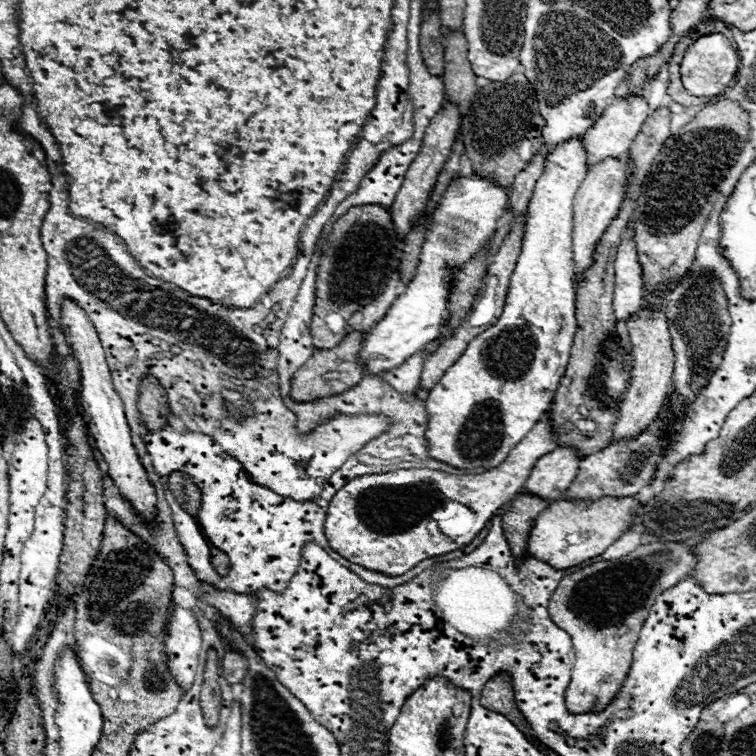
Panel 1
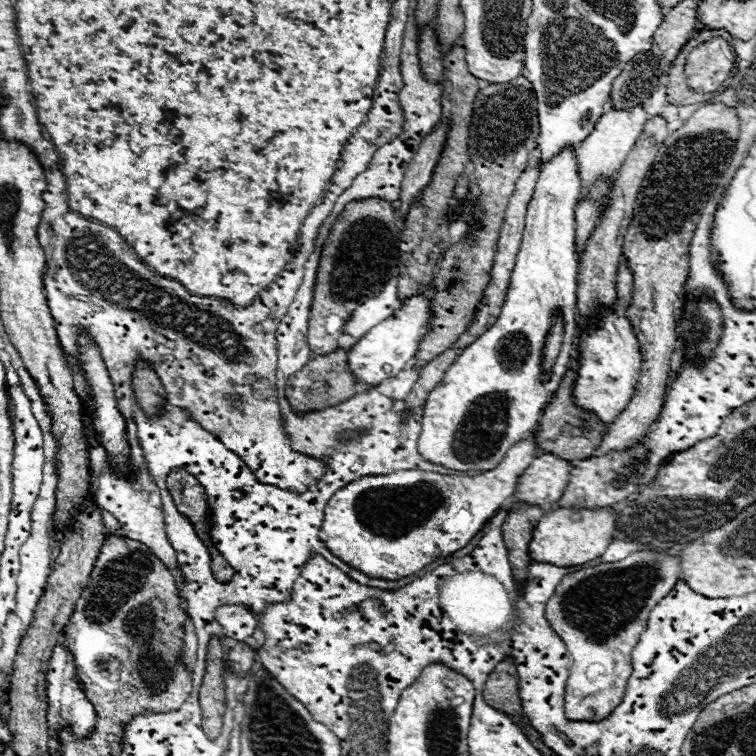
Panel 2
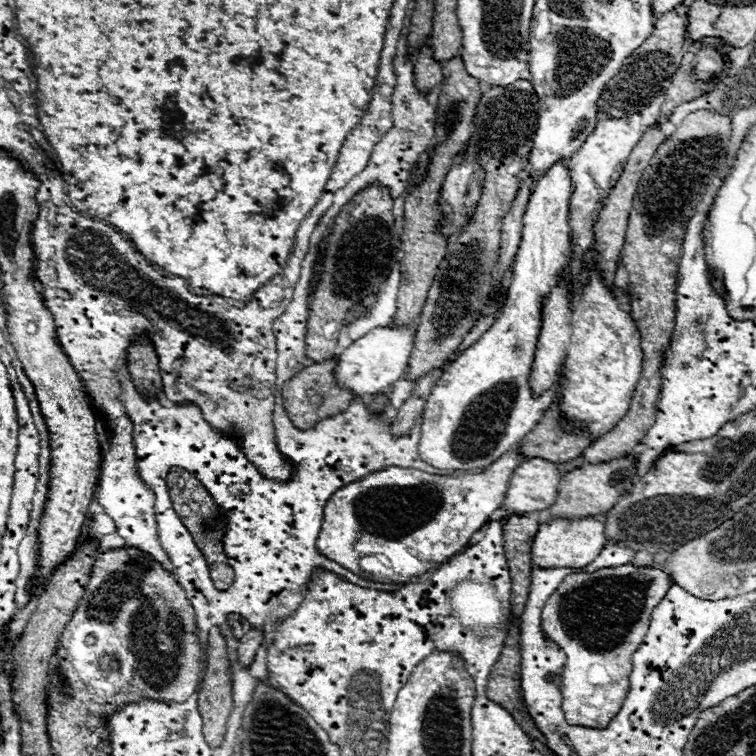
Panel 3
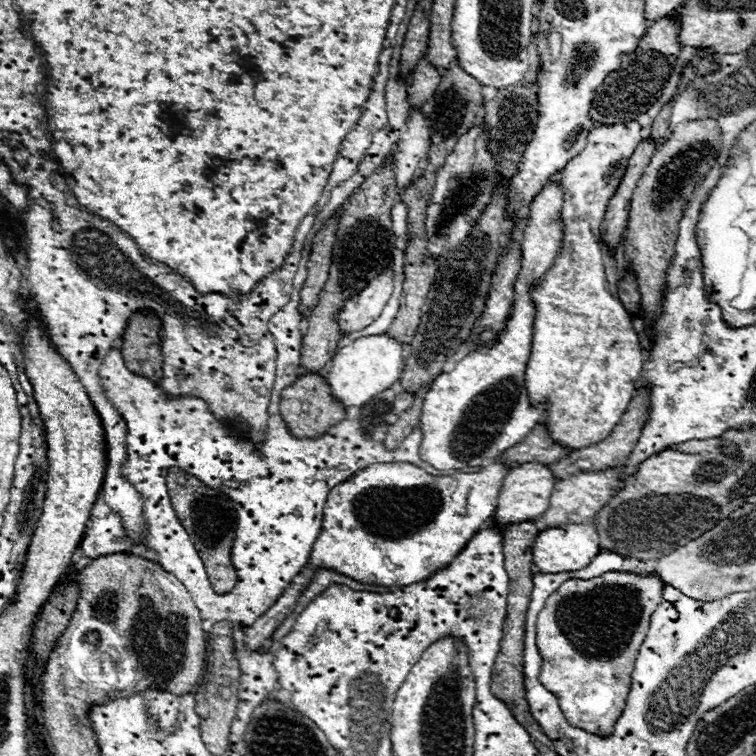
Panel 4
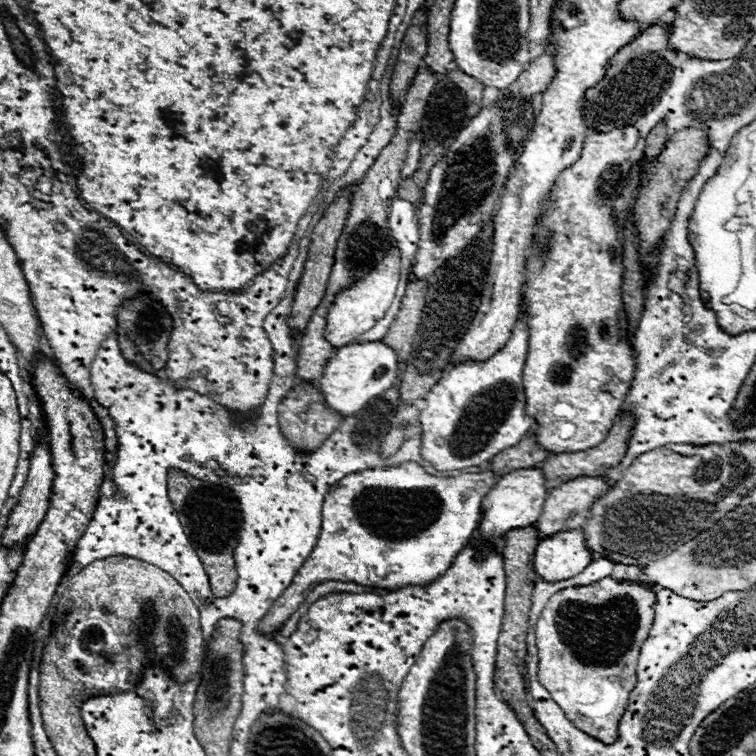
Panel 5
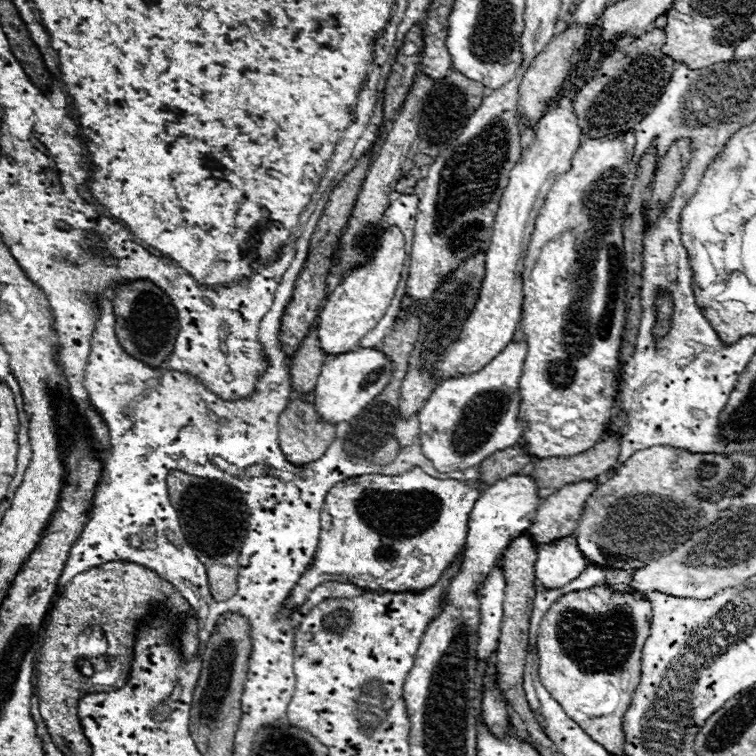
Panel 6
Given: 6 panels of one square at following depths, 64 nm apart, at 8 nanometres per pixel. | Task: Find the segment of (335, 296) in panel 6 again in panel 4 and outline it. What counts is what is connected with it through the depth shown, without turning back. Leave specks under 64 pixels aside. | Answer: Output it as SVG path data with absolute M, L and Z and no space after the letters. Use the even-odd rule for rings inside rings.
M390 262L388 268L382 274L378 274L364 290L360 290L358 294L350 296L344 302L340 314L336 316L340 336L360 332L366 326L370 326L382 314L388 298L392 296L392 290L394 290L394 270Z

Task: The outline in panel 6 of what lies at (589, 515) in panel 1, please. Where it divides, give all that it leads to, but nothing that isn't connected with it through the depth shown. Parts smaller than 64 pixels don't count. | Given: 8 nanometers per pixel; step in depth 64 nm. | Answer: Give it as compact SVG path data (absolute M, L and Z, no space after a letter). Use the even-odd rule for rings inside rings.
M566 536L552 544L538 548L536 560L536 578L542 582L544 588L562 588L568 582L576 580L586 564L586 558L578 550L576 538Z

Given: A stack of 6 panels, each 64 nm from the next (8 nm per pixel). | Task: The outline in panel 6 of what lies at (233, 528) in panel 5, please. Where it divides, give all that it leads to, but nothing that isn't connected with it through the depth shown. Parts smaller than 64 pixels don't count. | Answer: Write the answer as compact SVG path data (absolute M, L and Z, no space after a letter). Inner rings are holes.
M184 472L168 474L168 494L174 510L178 512L180 526L188 544L206 566L212 598L216 602L228 600L236 592L238 556L248 532L248 508L242 500L242 494L230 484L190 476Z

